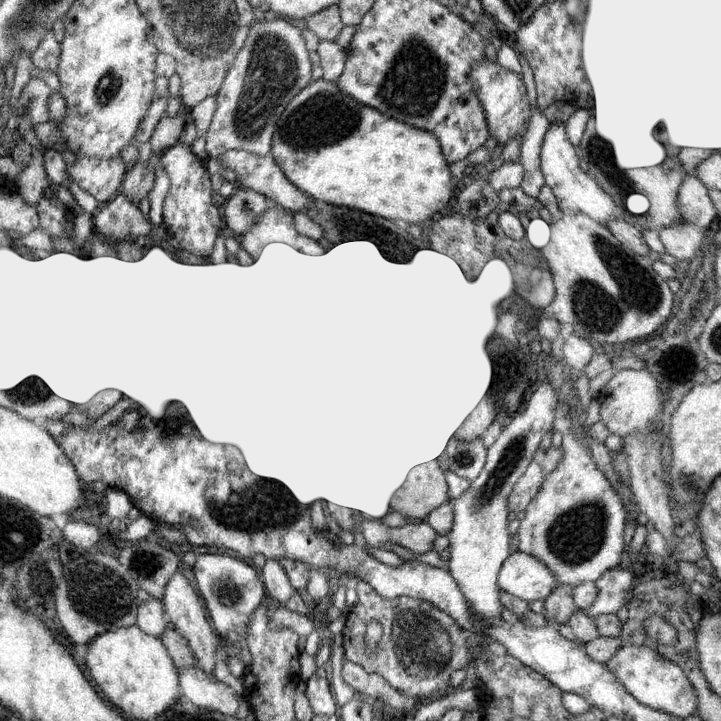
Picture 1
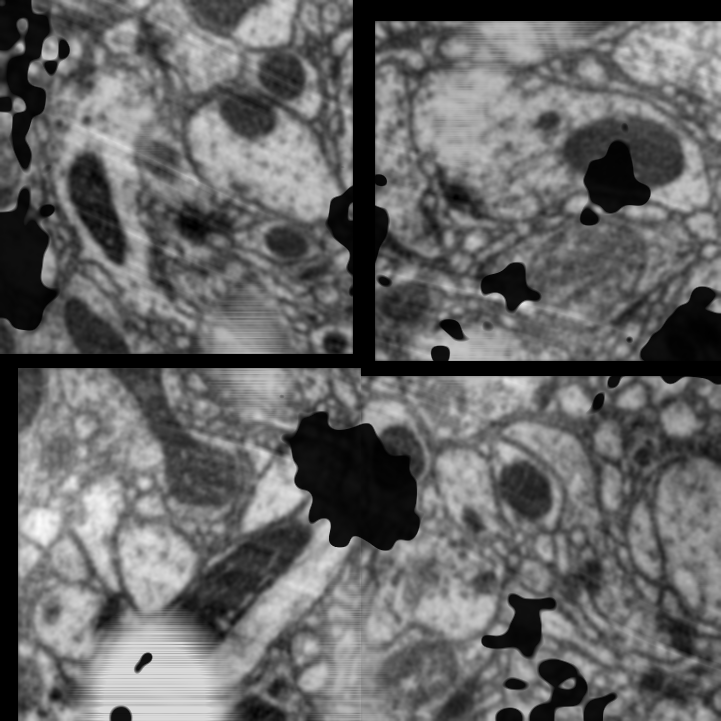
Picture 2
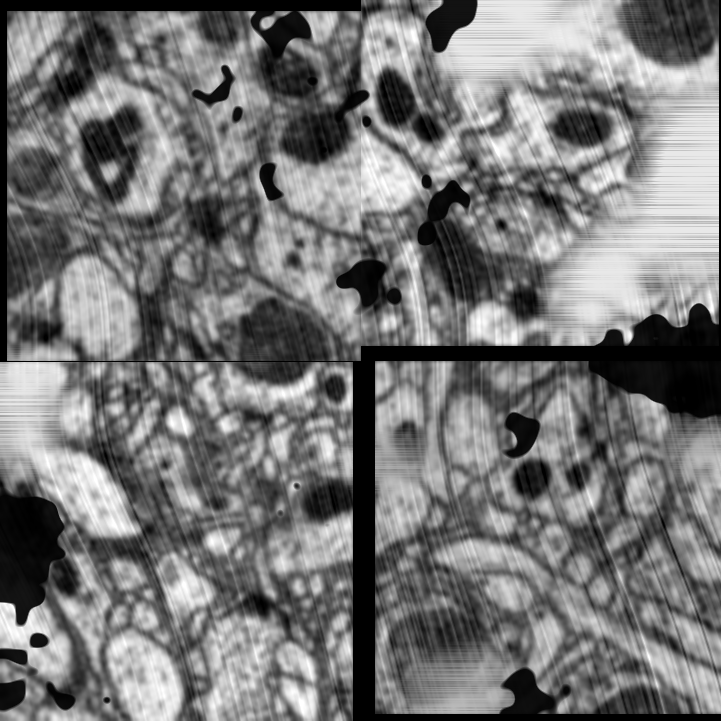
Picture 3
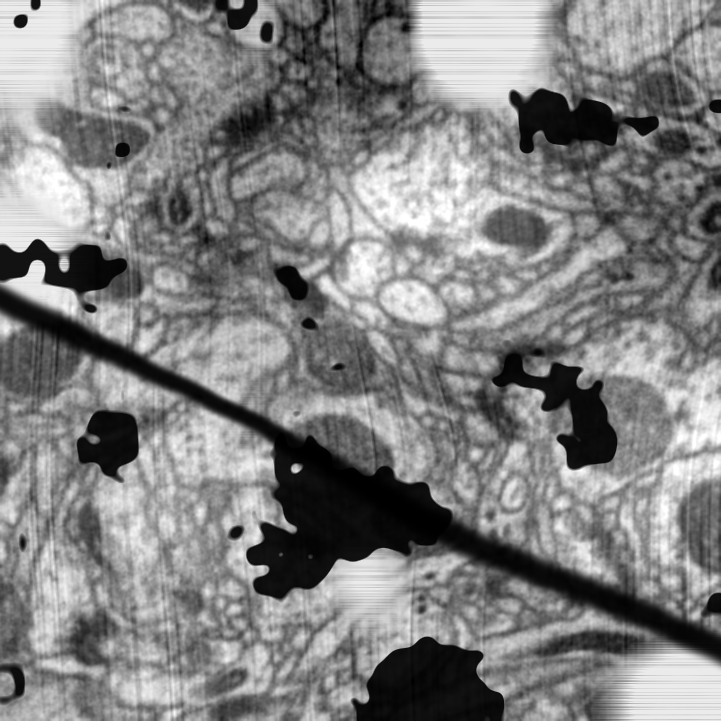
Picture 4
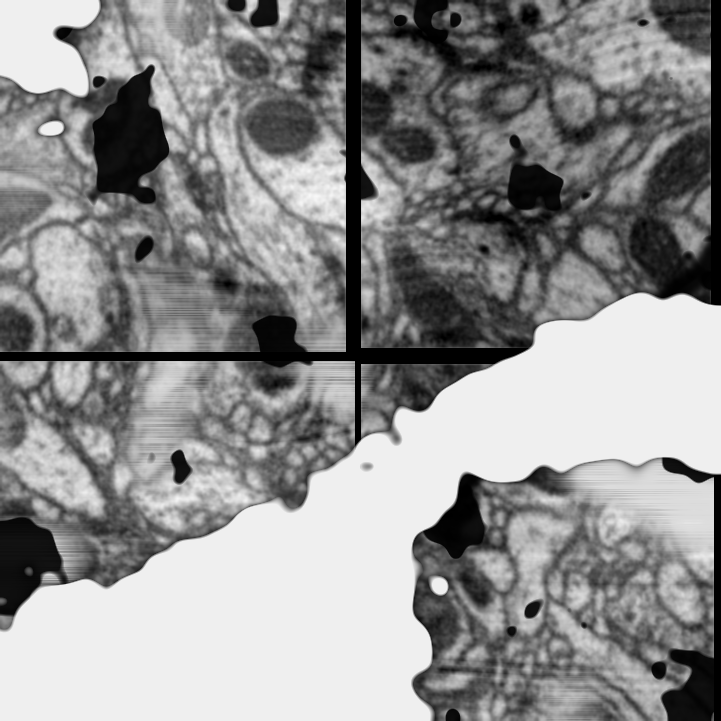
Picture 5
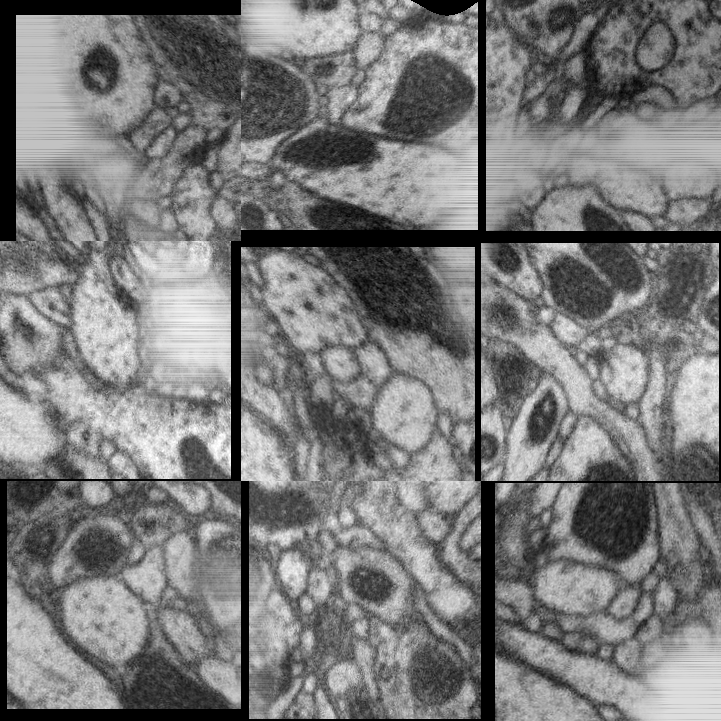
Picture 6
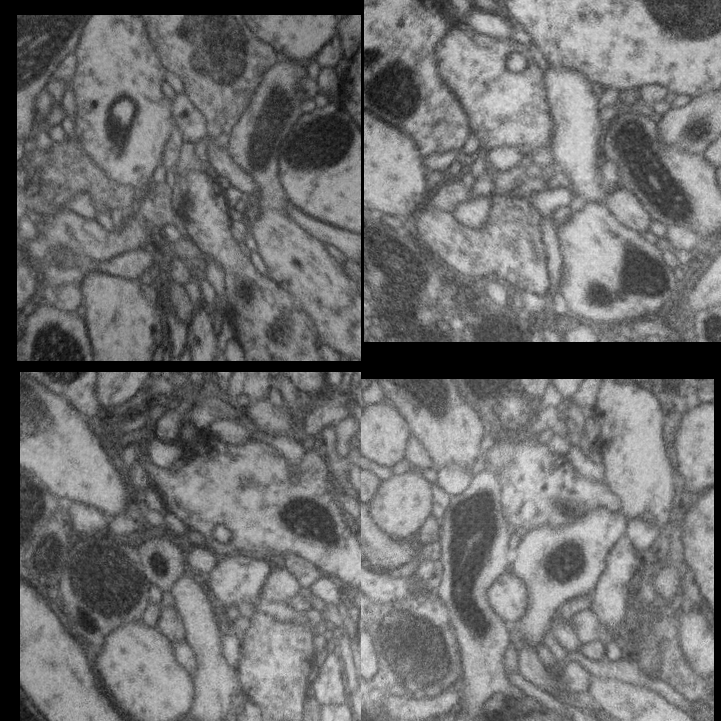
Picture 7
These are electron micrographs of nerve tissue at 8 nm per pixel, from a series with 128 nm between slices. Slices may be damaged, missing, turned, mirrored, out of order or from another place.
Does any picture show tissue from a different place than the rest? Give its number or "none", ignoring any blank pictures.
4

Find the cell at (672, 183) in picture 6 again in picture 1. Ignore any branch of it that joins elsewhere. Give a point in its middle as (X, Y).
(696, 202)

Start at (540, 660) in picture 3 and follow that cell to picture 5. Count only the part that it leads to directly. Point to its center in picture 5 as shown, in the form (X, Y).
(534, 538)

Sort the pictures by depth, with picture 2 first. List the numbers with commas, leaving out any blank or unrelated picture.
2, 3, 5, 7, 1, 6

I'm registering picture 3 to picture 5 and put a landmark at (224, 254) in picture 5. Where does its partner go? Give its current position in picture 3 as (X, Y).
(245, 286)

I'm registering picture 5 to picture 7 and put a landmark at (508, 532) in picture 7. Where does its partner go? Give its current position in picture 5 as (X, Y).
(492, 496)

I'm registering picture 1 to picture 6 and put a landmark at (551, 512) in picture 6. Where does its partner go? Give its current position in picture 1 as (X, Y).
(519, 515)

